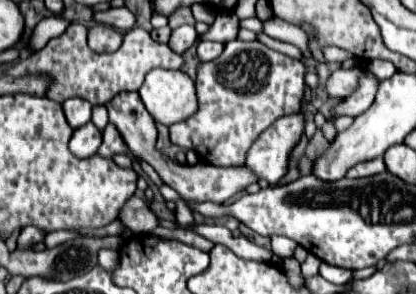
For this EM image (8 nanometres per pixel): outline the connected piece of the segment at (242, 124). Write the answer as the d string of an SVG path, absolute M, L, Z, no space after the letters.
M227 41L217 61L197 65L199 111L169 127L171 141L183 149L195 151L213 165L241 165L253 141L279 117L297 113L305 91L305 65L267 45L253 41Z

